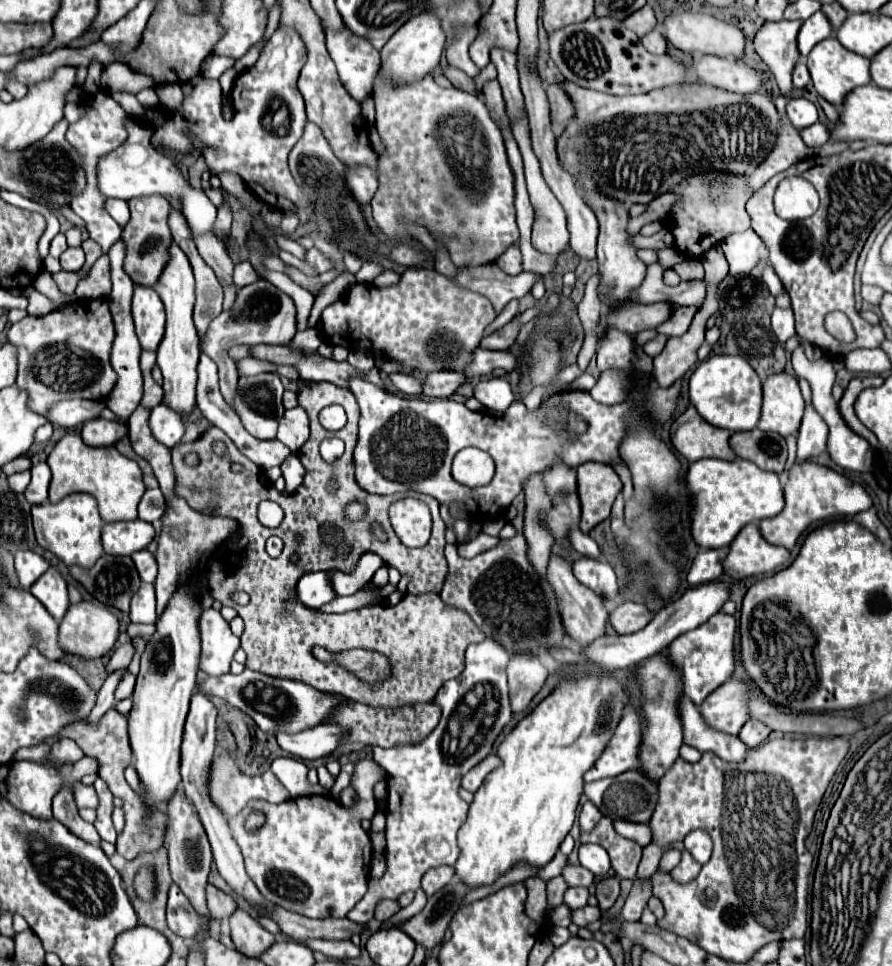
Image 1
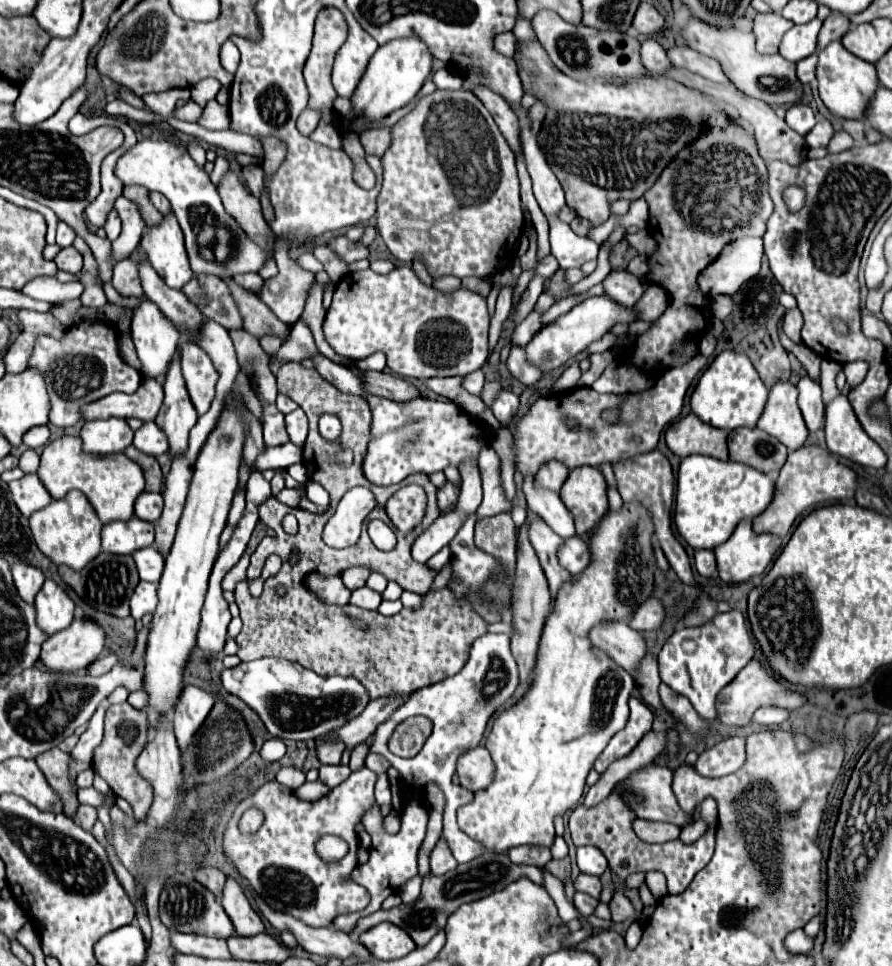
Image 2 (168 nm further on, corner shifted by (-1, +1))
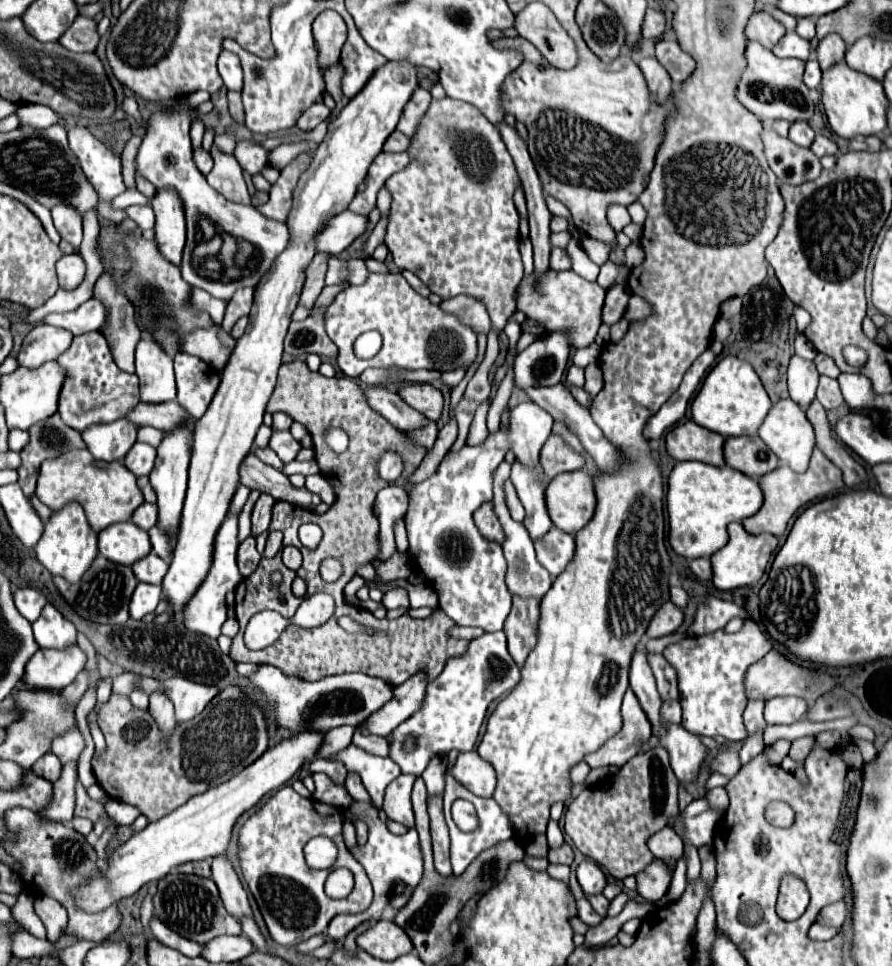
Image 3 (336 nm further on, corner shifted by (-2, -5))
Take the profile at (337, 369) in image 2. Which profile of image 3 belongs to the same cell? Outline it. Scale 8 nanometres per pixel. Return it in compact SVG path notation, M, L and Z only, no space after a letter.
M372 386L372 388L366 388L364 394L368 398L368 404L376 412L384 414L384 418L388 418L388 422L392 422L400 430L414 430L416 426L424 426L424 422L428 422L428 418L424 414L420 414L418 410L412 410L390 388Z

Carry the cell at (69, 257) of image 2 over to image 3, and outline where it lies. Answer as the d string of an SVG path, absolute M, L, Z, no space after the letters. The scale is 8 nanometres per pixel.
M68 254L56 262L56 274L58 274L58 284L64 290L74 290L80 286L84 280L84 260L80 254Z

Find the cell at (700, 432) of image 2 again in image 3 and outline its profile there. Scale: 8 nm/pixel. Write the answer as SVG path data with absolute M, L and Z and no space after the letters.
M696 422L674 426L666 434L666 450L674 460L698 460L712 466L724 466L724 438L712 430L700 428Z

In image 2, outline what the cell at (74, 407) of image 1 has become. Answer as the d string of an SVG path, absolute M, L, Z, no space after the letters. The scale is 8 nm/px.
M143 378L139 390L135 394L109 394L101 400L85 404L81 408L83 420L99 420L99 418L139 418L143 422L155 420L163 402L163 386L157 380Z

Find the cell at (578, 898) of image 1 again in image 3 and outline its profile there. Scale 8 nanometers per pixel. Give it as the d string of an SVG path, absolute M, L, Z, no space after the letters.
M586 898L578 900L578 918L582 922L586 922L588 926L598 926L602 922L602 918L592 910L592 906L590 906L590 902Z

